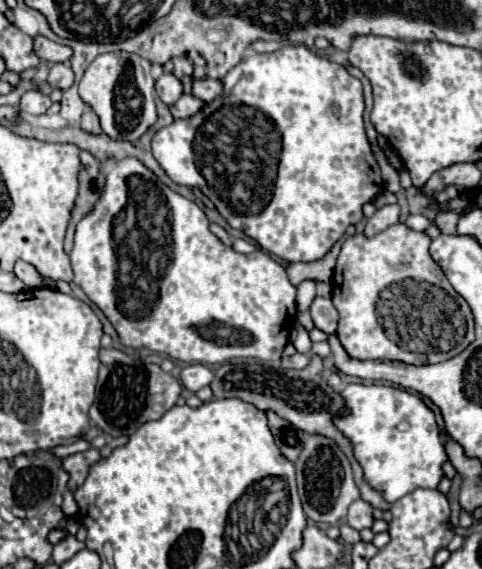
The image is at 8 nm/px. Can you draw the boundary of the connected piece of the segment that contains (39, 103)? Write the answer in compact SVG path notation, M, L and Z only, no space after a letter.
M35 89L23 93L21 103L19 103L19 109L23 113L31 113L31 115L43 115L49 107L51 107L49 95L43 95L43 93L35 91Z

